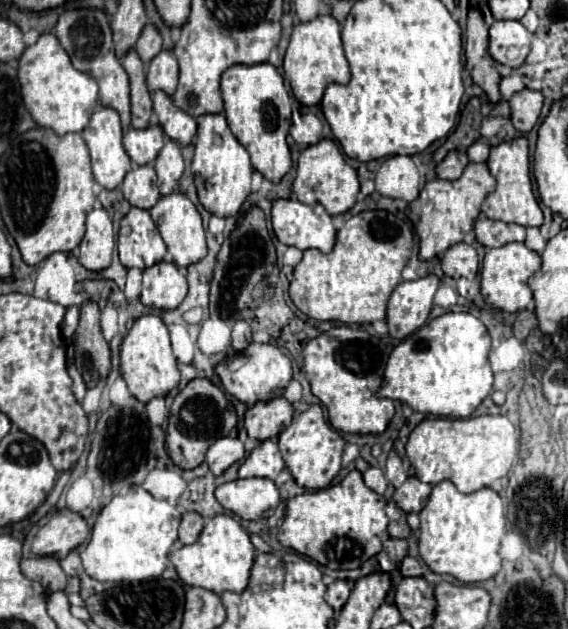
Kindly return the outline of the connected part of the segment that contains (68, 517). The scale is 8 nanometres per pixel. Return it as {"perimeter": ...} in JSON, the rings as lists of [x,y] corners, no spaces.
{"perimeter":[[[60,509],[52,515],[46,525],[34,525],[24,539],[24,557],[60,555],[66,557],[74,547],[78,547],[88,535],[86,521],[70,511]]]}

